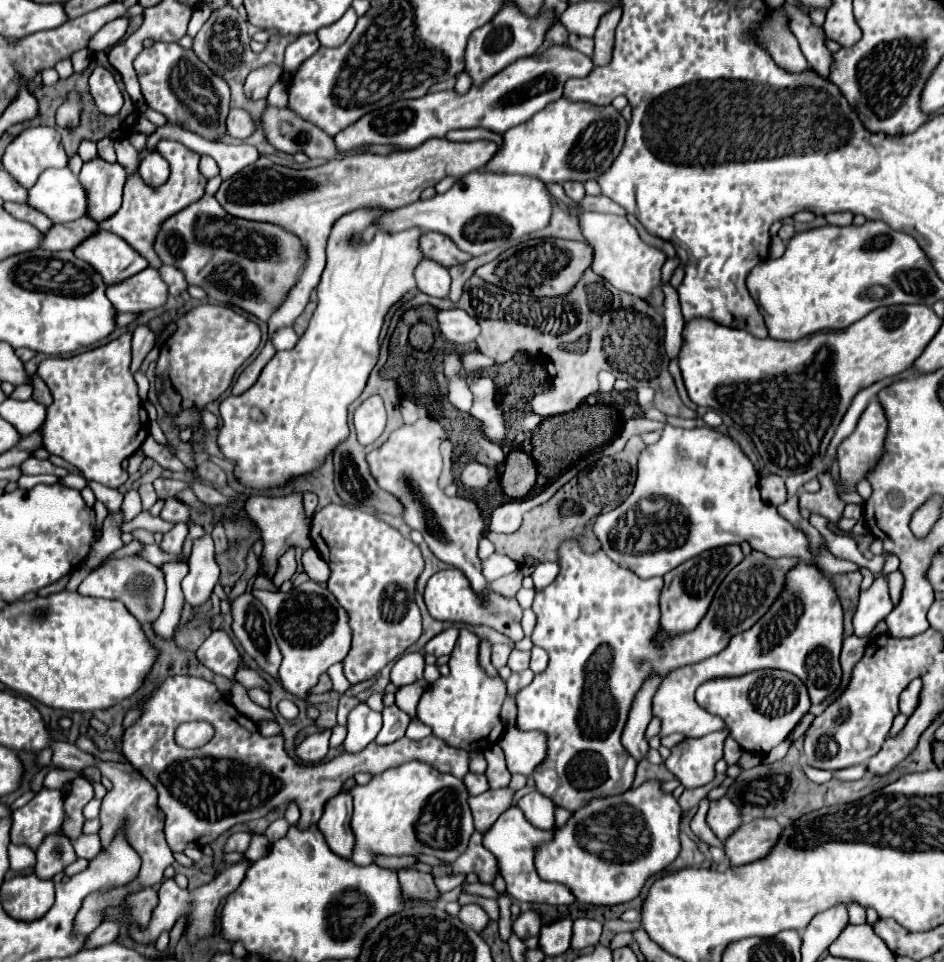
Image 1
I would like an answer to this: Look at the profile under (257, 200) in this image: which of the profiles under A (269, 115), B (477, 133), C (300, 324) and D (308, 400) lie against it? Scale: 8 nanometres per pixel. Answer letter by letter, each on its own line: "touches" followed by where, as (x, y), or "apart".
A: touches (334, 158)
B: touches (473, 140)
C: touches (301, 313)
D: touches (331, 231)

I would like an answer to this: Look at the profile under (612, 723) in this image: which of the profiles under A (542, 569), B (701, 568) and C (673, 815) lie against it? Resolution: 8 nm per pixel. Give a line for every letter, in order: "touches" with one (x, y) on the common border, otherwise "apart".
A: touches (554, 578)
B: touches (709, 605)
C: touches (601, 797)

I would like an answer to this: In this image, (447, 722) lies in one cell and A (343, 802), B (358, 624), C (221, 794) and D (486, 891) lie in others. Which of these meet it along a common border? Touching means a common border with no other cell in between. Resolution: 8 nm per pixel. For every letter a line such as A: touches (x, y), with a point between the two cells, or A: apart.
A: apart
B: apart
C: touches (449, 744)
D: apart

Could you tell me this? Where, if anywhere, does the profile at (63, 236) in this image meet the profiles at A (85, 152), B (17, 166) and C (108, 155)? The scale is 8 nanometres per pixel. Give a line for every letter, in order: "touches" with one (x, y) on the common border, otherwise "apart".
A: apart
B: apart
C: apart

